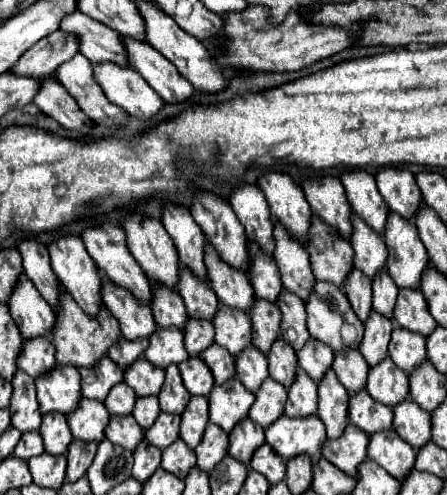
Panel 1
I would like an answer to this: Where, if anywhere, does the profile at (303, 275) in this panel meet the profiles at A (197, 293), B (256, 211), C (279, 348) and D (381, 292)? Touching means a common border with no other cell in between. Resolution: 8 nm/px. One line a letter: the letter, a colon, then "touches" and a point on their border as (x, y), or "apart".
A: apart
B: touches (274, 239)
C: apart
D: apart

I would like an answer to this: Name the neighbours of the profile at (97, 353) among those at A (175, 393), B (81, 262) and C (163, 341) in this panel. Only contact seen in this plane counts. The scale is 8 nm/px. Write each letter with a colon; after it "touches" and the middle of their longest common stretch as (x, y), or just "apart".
A: apart
B: touches (80, 306)
C: apart

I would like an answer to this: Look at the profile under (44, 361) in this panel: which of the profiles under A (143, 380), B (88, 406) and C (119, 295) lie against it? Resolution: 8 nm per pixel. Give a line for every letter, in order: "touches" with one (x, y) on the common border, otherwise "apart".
A: apart
B: apart
C: apart

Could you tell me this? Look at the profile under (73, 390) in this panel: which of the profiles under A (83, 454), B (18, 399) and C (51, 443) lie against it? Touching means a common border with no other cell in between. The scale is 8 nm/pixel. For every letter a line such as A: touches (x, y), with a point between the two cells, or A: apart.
A: apart
B: touches (37, 399)
C: touches (55, 412)

